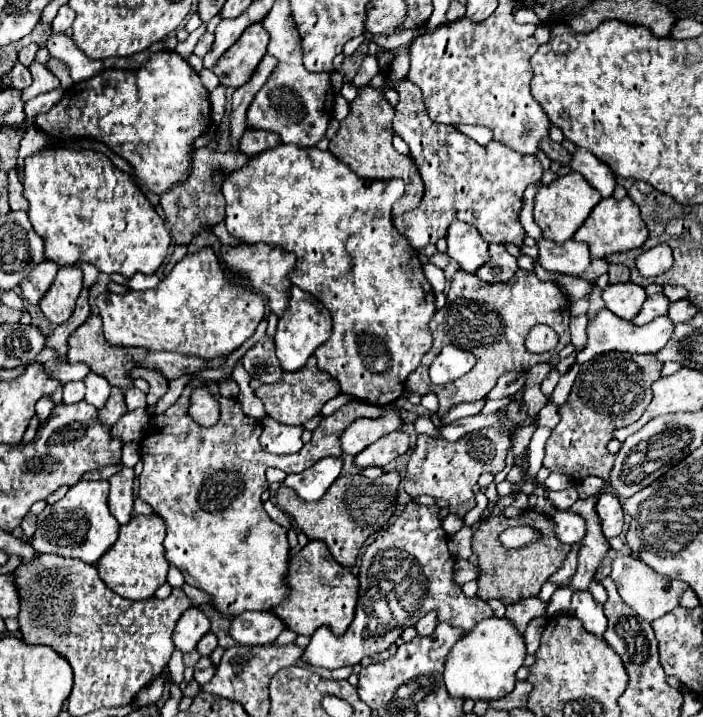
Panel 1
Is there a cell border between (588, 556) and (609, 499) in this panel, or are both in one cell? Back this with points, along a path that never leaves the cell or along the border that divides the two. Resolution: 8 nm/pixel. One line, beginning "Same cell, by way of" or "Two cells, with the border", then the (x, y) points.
Two cells, with the border (597, 496), (595, 509), (598, 513), (598, 516), (600, 517), (602, 532), (604, 533), (604, 536), (608, 539)

